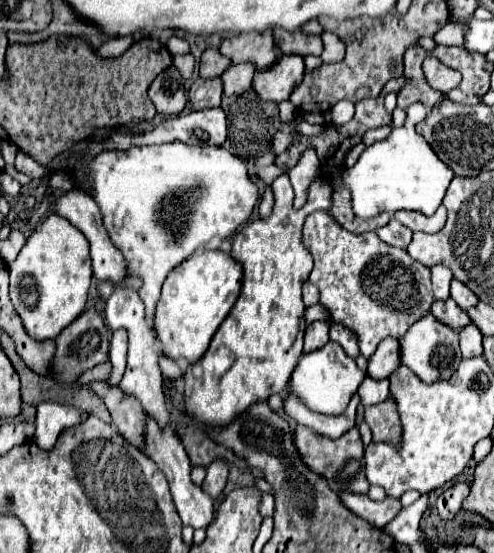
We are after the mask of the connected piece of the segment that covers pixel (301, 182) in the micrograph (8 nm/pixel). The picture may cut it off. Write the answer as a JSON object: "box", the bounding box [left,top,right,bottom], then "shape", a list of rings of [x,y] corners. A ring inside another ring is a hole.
{"box":[289,150,319,208],"shape":[[[313,150],[303,154],[303,160],[299,160],[299,166],[289,170],[289,180],[295,190],[295,208],[301,208],[307,202],[307,188],[309,184],[319,176],[319,160]]]}

